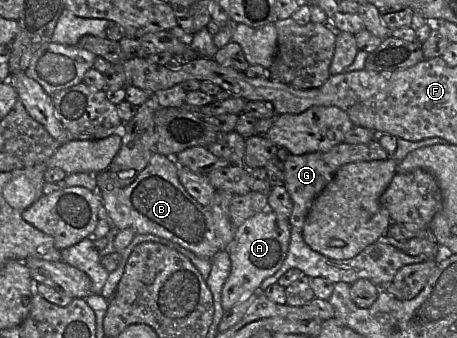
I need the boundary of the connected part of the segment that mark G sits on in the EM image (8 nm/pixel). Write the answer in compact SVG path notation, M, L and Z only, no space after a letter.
M377 139L366 144L340 143L328 152L313 152L305 155L289 154L285 161L285 182L293 202L293 210L288 218L291 227L301 231L305 218L315 198L331 182L336 171L343 165L359 161L386 160L390 157L388 152L380 145Z

